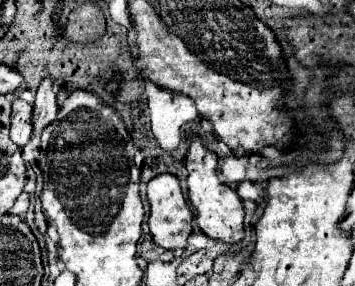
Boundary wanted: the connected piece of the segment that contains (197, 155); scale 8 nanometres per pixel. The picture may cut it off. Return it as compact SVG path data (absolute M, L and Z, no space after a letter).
M199 136L191 138L191 146L185 158L185 168L189 172L187 176L187 186L189 186L189 200L193 204L193 208L197 210L197 226L201 228L201 232L209 238L221 240L225 244L237 244L243 240L245 228L243 228L243 202L237 196L237 192L225 184L219 182L217 176L217 154L209 152Z

